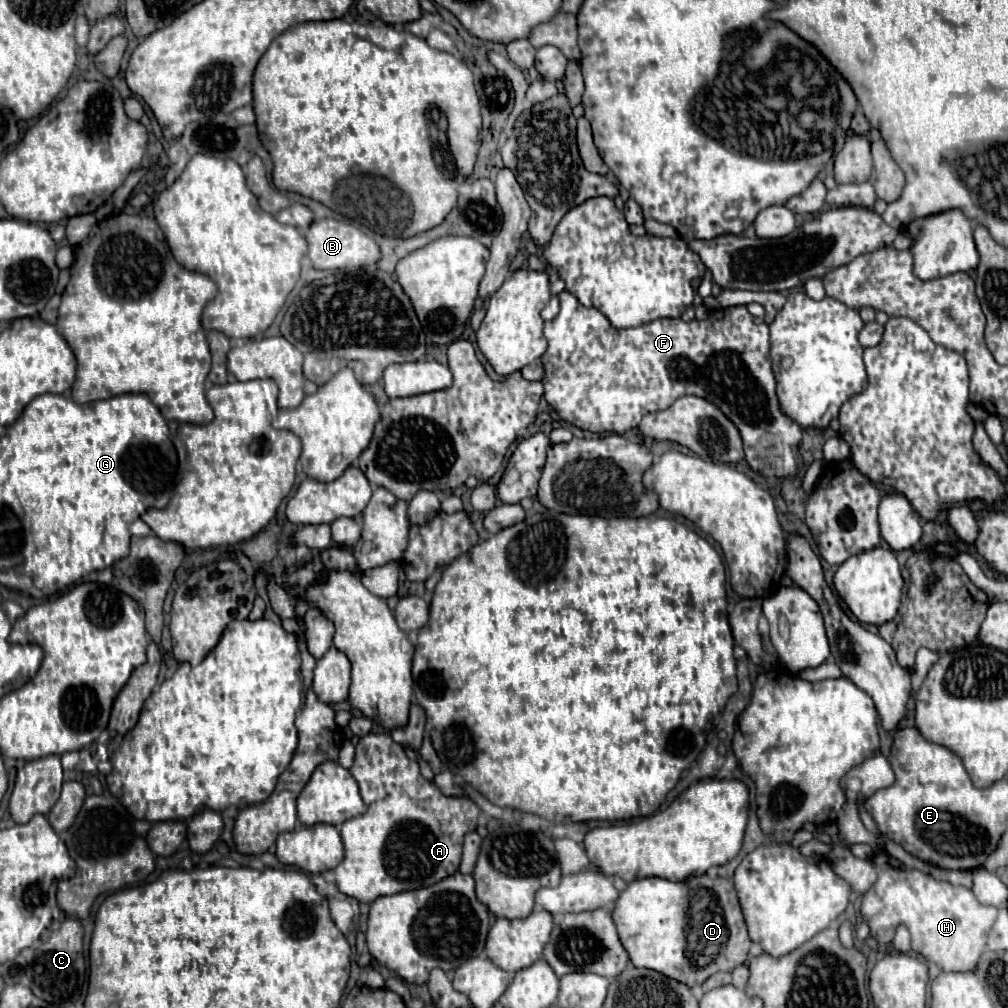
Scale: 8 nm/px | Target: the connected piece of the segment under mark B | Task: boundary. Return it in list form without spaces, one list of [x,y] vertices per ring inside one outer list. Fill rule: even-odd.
[[[322,218],[314,220],[308,228],[308,258],[316,270],[340,270],[340,268],[362,268],[374,264],[380,258],[380,250],[372,238],[360,232],[356,226],[334,220]]]

